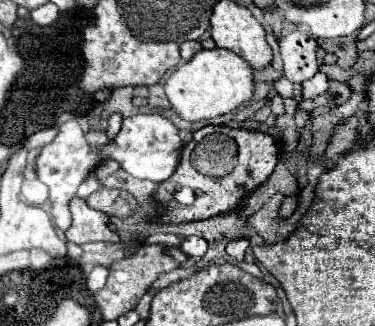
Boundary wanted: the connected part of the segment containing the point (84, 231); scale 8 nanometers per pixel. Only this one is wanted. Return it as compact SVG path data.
M71 199L71 213L73 223L65 231L67 241L73 241L77 245L95 241L121 243L121 237L109 227L109 217L104 213L89 209L85 205L85 199Z

